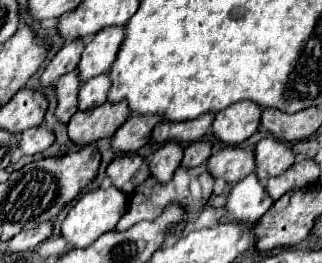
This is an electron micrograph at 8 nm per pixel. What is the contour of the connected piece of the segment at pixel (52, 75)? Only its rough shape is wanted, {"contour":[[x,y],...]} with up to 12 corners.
{"contour":[[74,39],[56,53],[42,73],[52,85],[74,71],[86,43]]}

